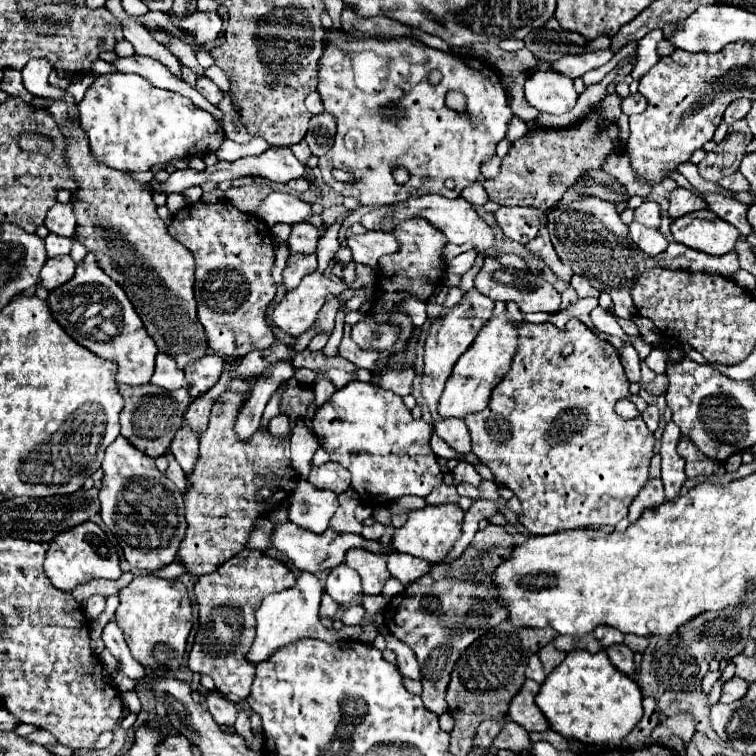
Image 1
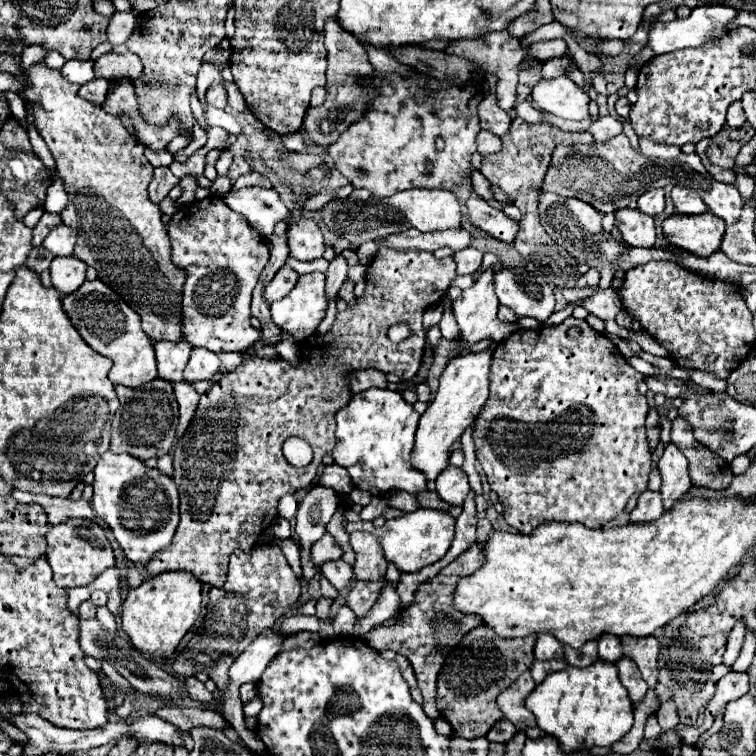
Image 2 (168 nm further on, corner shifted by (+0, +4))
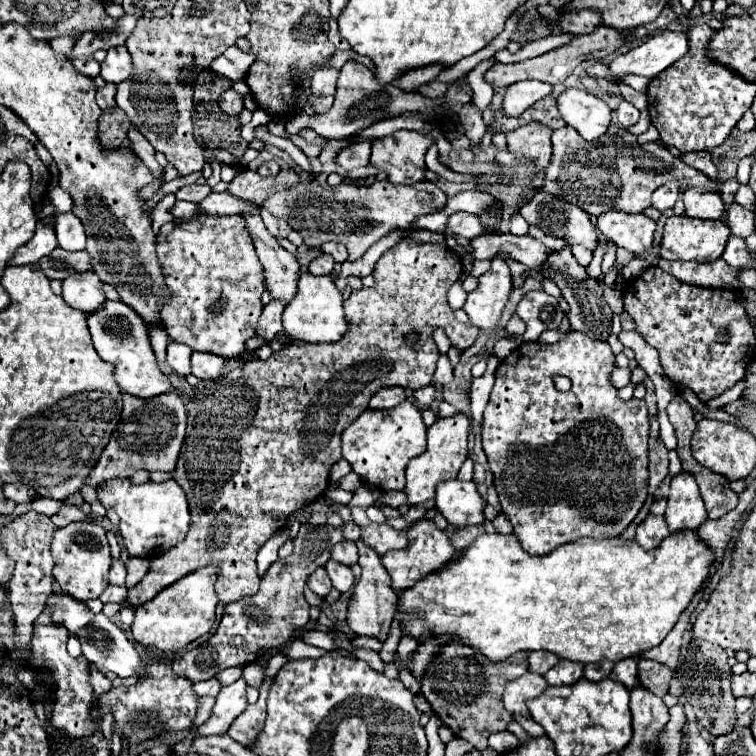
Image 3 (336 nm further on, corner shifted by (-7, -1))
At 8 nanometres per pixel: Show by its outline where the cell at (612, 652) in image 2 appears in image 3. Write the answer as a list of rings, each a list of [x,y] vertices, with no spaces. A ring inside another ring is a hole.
[[[627,659],[627,661],[617,661],[611,675],[609,675],[613,681],[625,685],[629,691],[635,689],[639,685],[639,679],[637,679],[637,663],[633,659]]]

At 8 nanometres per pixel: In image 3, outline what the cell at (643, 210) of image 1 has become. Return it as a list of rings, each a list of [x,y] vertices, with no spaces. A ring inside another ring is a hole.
[[[669,181],[667,185],[661,185],[659,189],[655,189],[653,193],[653,207],[659,209],[661,213],[671,209],[679,197],[681,191],[681,183],[679,181]]]

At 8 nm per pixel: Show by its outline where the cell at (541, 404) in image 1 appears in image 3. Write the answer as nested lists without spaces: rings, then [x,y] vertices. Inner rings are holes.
[[[569,333],[561,341],[547,345],[547,343],[523,343],[517,347],[497,369],[495,373],[495,385],[489,397],[489,403],[483,411],[483,449],[489,459],[489,469],[493,473],[493,483],[499,495],[499,503],[503,509],[503,515],[511,521],[513,533],[517,535],[521,547],[531,555],[547,555],[559,545],[571,543],[579,537],[621,537],[621,533],[629,527],[629,523],[637,517],[639,509],[643,507],[647,499],[647,487],[649,487],[649,471],[647,471],[647,441],[649,441],[649,415],[647,405],[643,399],[631,399],[621,401],[617,397],[617,389],[609,383],[609,373],[615,367],[615,355],[605,341],[591,341],[583,337],[583,333]],[[553,375],[567,375],[571,379],[569,393],[559,393],[553,387]]]

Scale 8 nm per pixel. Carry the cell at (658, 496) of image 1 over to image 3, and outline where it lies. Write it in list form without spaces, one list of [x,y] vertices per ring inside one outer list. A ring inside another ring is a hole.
[[[647,515],[647,519],[637,527],[637,537],[635,541],[645,549],[651,551],[655,547],[661,545],[661,541],[669,535],[667,523],[663,517],[655,517],[655,515]]]

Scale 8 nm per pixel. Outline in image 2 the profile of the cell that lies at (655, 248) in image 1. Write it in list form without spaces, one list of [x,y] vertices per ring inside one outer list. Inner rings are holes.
[[[624,208],[624,210],[618,210],[616,214],[616,226],[626,244],[654,248],[656,226],[652,216],[646,216],[636,208]]]

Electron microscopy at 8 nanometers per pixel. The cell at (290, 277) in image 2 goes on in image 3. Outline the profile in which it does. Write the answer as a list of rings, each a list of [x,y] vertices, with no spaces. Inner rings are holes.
[[[271,301],[263,309],[263,313],[261,313],[259,321],[257,321],[257,327],[255,327],[257,337],[261,337],[263,343],[269,343],[271,339],[275,339],[275,337],[279,337],[283,333],[283,325],[281,325],[283,309],[285,309],[285,305],[275,305],[275,301]]]

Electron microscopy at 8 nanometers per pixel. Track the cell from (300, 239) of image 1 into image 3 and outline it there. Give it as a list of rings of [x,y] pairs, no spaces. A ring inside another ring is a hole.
[[[319,255],[309,263],[309,271],[313,275],[329,275],[335,267],[335,261],[331,255]]]

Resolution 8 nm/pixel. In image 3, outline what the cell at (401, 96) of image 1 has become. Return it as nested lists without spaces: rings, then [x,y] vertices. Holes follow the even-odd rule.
[[[395,131],[373,141],[371,165],[385,171],[391,183],[409,185],[425,179],[425,153],[435,143],[433,137],[415,131]]]

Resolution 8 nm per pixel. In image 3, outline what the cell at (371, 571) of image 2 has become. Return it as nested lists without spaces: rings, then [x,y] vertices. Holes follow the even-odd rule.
[[[359,507],[351,509],[351,519],[355,525],[361,527],[361,539],[379,555],[391,549],[403,549],[407,545],[407,531],[395,531],[387,523],[373,523]]]

